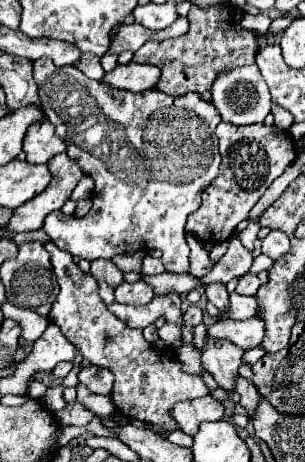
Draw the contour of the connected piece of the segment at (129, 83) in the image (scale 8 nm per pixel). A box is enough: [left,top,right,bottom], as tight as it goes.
[103,63,159,91]

